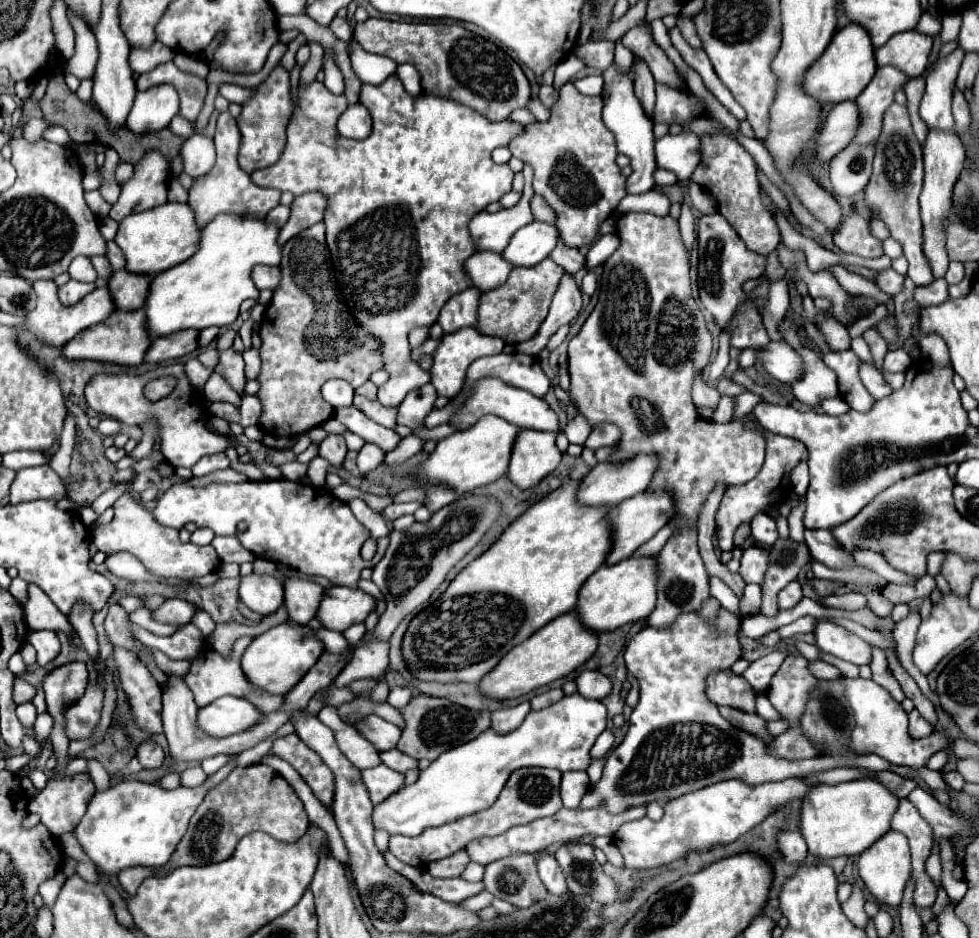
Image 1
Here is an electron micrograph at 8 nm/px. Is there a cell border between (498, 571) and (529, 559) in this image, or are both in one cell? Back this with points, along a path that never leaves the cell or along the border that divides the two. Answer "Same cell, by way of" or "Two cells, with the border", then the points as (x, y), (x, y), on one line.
Same cell, by way of (513, 564)

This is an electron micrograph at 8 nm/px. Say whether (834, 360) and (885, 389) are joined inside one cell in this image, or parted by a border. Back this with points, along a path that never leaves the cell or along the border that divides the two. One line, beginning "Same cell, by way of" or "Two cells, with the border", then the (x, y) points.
Two cells, with the border (862, 362), (859, 369), (861, 381), (876, 400)

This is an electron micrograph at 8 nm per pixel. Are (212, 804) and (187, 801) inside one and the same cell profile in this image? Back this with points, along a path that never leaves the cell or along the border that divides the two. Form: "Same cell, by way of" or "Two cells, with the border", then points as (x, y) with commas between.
Two cells, with the border (164, 866), (170, 861), (177, 845), (187, 832), (188, 824), (191, 817), (195, 814), (197, 807), (203, 802), (207, 793), (220, 783), (220, 780)

